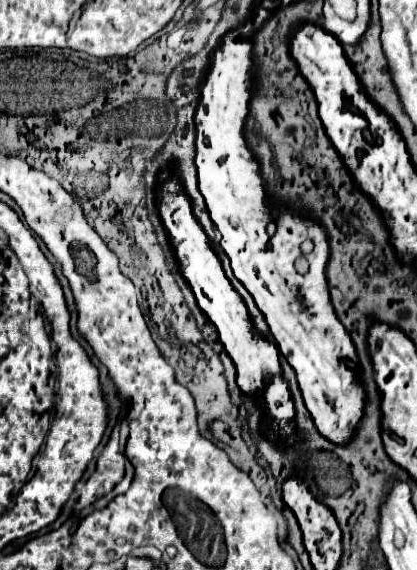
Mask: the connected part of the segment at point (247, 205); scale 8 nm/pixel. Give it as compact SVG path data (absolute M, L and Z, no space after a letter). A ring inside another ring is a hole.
M247 19L237 29L227 31L221 37L221 43L217 45L217 49L209 55L209 67L203 73L205 77L201 81L201 97L199 97L197 109L195 109L195 127L197 127L195 165L197 165L197 177L199 177L199 191L207 201L207 209L209 209L213 223L217 225L217 229L223 235L219 245L231 261L233 275L253 295L257 307L263 311L263 315L269 323L271 335L273 335L281 355L289 361L289 365L297 373L297 381L299 381L299 387L303 391L305 405L307 405L319 433L325 435L327 439L331 439L333 443L341 443L341 441L345 443L351 439L353 429L357 427L359 419L363 417L365 393L363 393L363 385L361 385L357 367L345 367L345 359L357 361L357 355L355 355L355 347L353 347L347 331L345 329L341 331L343 325L335 317L333 307L329 303L329 291L327 291L327 283L325 283L325 265L327 265L327 257L329 257L327 235L319 225L311 223L309 219L303 221L303 219L287 213L285 219L281 219L275 235L269 237L267 225L271 219L271 209L269 209L267 199L265 199L267 193L263 189L261 177L251 177L251 151L243 139L241 129L243 129L249 99L251 99L249 73L251 73L251 35L253 33L255 33L253 19ZM307 239L313 239L313 251L305 257L309 261L309 273L301 275L295 271L295 261L303 255L301 243ZM299 297L305 299L307 309L299 307L299 303L297 303Z

